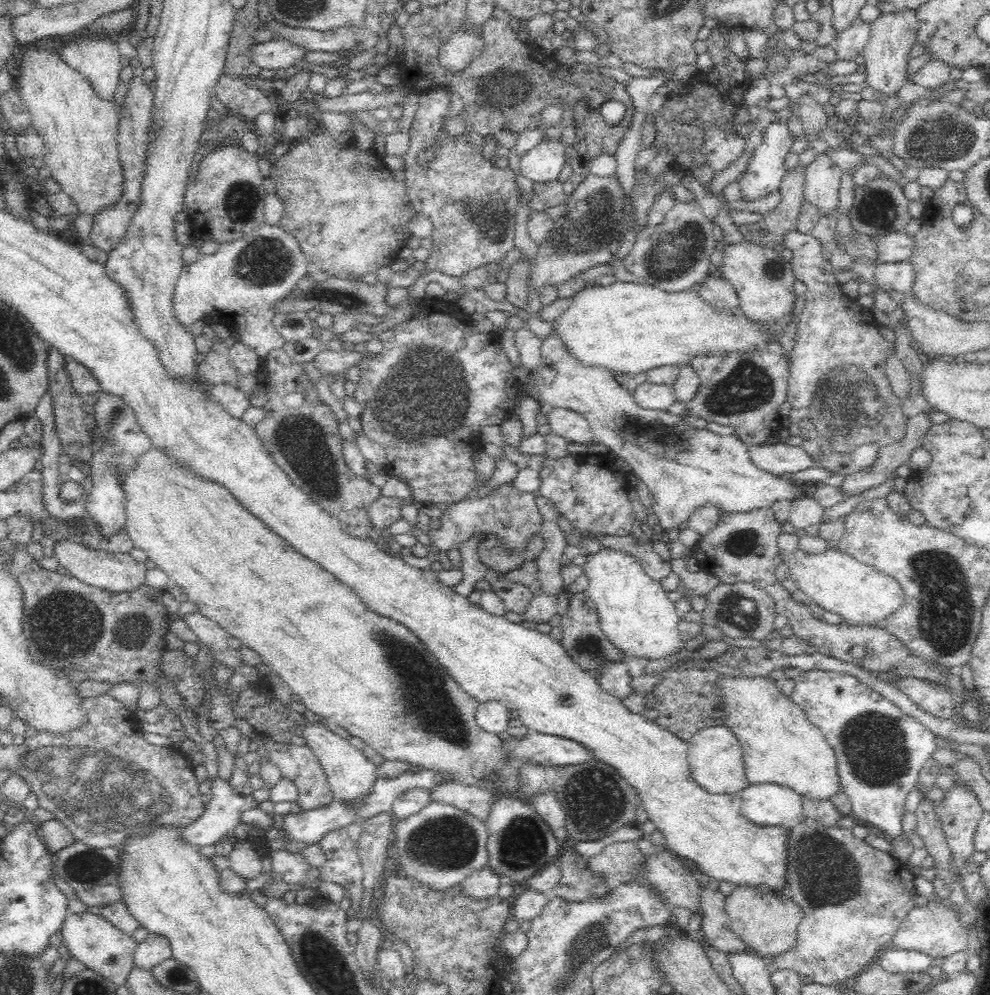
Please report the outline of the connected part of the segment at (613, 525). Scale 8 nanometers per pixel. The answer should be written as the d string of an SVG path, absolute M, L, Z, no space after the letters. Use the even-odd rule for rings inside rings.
M544 454L540 470L541 484L538 494L556 503L561 516L568 518L578 530L591 528L600 534L630 534L637 521L628 501L631 490L629 470L612 454Z

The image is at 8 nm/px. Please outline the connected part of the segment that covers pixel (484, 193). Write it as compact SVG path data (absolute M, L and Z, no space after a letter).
M424 90L419 94L418 100L418 108L416 108L416 113L414 114L413 121L411 123L411 127L408 130L408 148L406 148L406 152L402 154L402 164L404 164L403 168L403 180L405 182L409 202L410 205L416 210L416 213L420 216L425 216L428 218L433 225L433 230L431 231L431 239L432 239L432 247L430 248L430 258L425 262L427 266L428 272L430 271L440 271L440 273L444 273L445 275L452 277L461 278L464 274L467 274L470 270L479 268L484 264L494 263L495 261L503 261L507 252L509 252L514 246L514 231L516 225L516 210L518 210L518 204L520 204L520 194L519 188L516 184L516 172L514 172L514 168L510 168L509 165L506 165L506 168L498 168L498 164L493 162L492 160L488 160L486 156L482 153L482 149L478 149L470 142L468 142L467 134L456 134L456 136L446 136L443 138L442 142L440 142L440 146L438 150L435 151L435 157L427 163L427 165L421 165L417 159L419 159L419 155L421 155L421 151L424 151L426 146L430 147L431 144L429 142L438 135L440 132L443 123L447 119L448 112L450 112L450 91L446 90Z

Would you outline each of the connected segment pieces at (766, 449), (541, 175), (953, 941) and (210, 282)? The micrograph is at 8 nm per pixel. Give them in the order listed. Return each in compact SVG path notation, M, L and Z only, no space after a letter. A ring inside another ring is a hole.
M786 443L750 444L746 446L746 453L748 453L748 460L754 466L777 477L786 472L796 472L812 467L810 457L802 448Z
M544 137L540 143L520 157L520 174L533 183L556 180L566 160L562 141Z
M929 902L926 906L915 906L908 912L890 945L904 950L917 950L932 959L947 958L958 950L967 951L968 931L965 930L955 911L939 904L939 902Z
M265 223L258 227L257 230L254 230L251 234L248 234L248 236L245 236L245 238L232 240L232 242L216 247L214 254L198 255L192 264L185 266L174 287L170 311L172 311L172 317L176 319L176 324L180 325L185 332L189 333L190 328L192 328L192 324L196 324L196 320L200 320L200 318L203 318L204 316L219 314L223 317L223 322L226 322L232 325L234 329L239 330L241 335L239 336L238 341L250 346L256 352L258 357L265 358L272 350L277 350L285 346L284 338L274 329L274 327L272 327L272 323L270 323L270 320L272 320L272 317L275 315L274 312L272 312L272 309L270 309L270 304L272 304L274 300L278 300L278 298L284 298L284 296L292 290L292 287L296 285L296 282L306 272L307 260L305 259L304 252L301 250L298 241L296 241L296 237L278 225L271 226L270 224Z

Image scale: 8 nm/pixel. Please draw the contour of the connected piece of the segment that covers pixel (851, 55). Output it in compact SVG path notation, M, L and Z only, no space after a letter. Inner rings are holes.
M856 19L847 29L834 40L835 52L839 59L854 61L856 56L863 54L871 35L871 25Z

